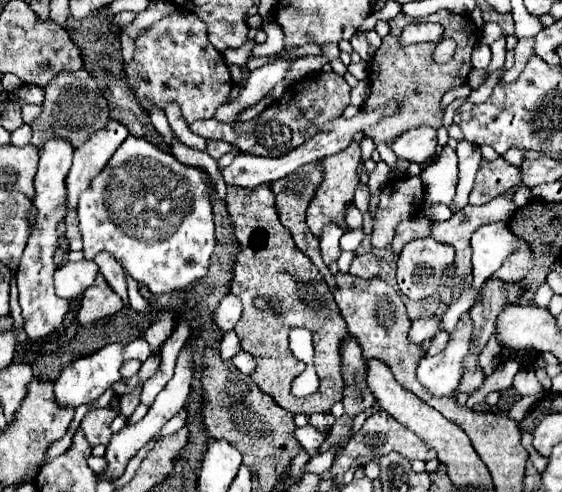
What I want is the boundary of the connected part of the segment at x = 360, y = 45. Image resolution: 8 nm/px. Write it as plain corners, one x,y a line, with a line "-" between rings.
357,32
350,43
353,50
360,55
361,60
365,60
365,62
372,60
376,49
367,42
363,33

